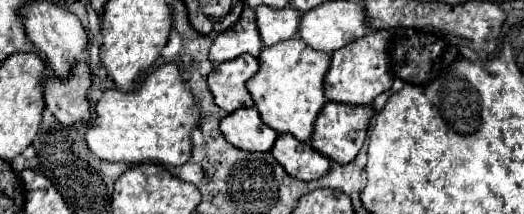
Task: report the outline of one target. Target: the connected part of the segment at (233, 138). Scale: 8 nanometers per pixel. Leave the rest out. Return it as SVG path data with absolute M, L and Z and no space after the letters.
M253 107L229 113L221 121L221 131L231 145L245 151L271 151L277 139L277 131L265 125Z

